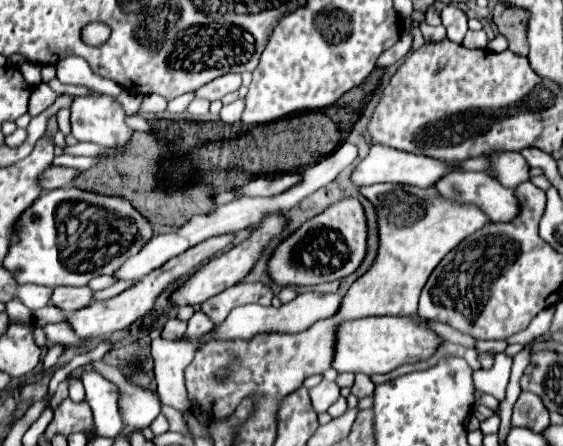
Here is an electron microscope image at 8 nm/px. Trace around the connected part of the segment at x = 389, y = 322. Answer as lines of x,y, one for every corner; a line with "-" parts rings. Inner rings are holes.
367,316
347,320
335,330
335,352
331,366
337,372
363,372
367,376
385,374
401,364
429,358
439,342
441,338
437,338
425,324
417,324
405,316

